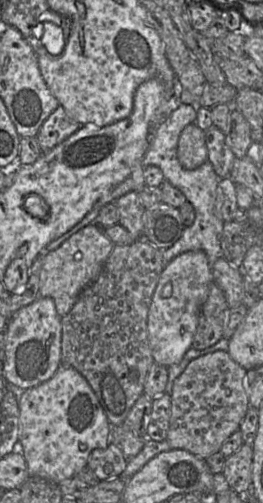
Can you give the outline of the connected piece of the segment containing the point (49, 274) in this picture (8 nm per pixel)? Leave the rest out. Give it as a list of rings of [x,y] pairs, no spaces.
[[[97,223],[89,224],[73,234],[59,248],[45,254],[40,273],[39,296],[52,298],[59,316],[65,316],[82,290],[98,277],[114,245]]]

